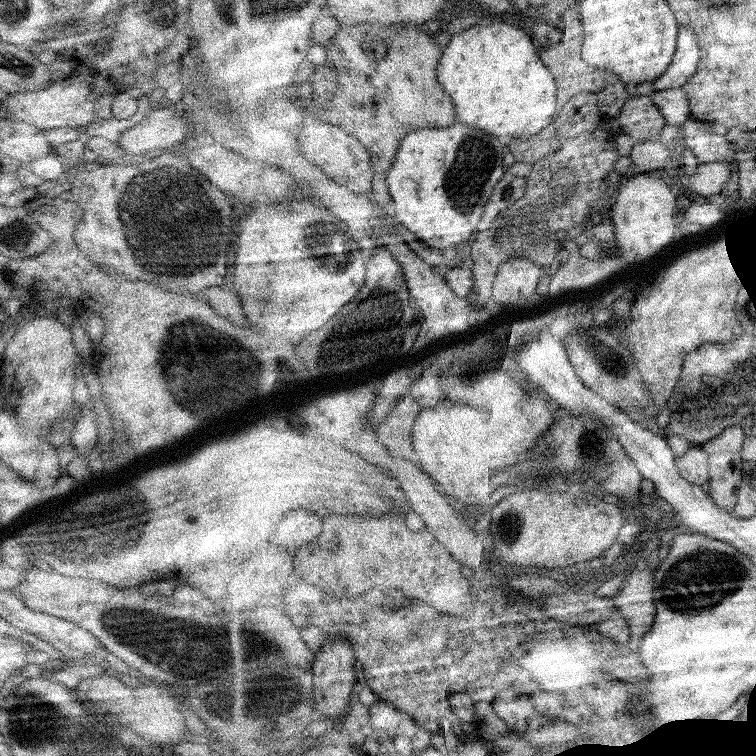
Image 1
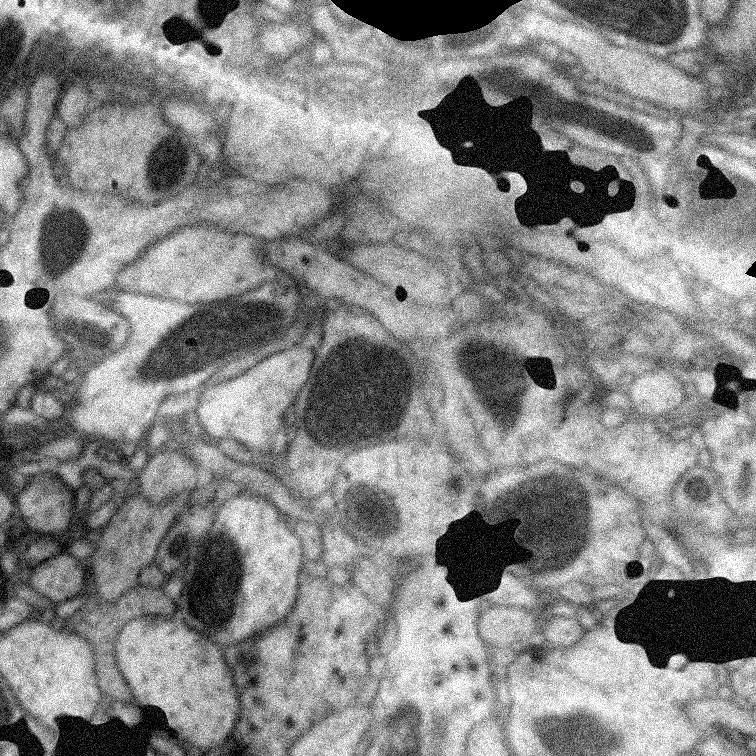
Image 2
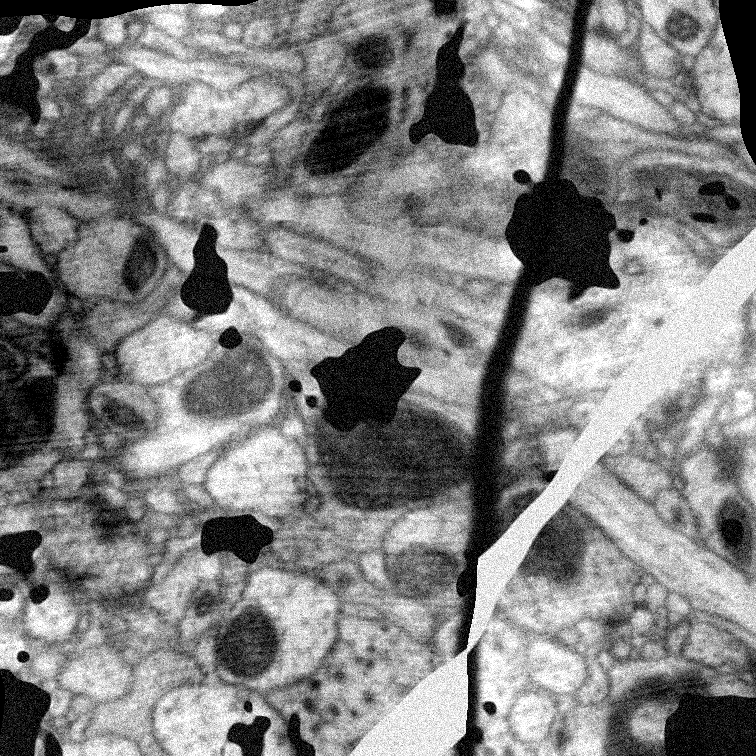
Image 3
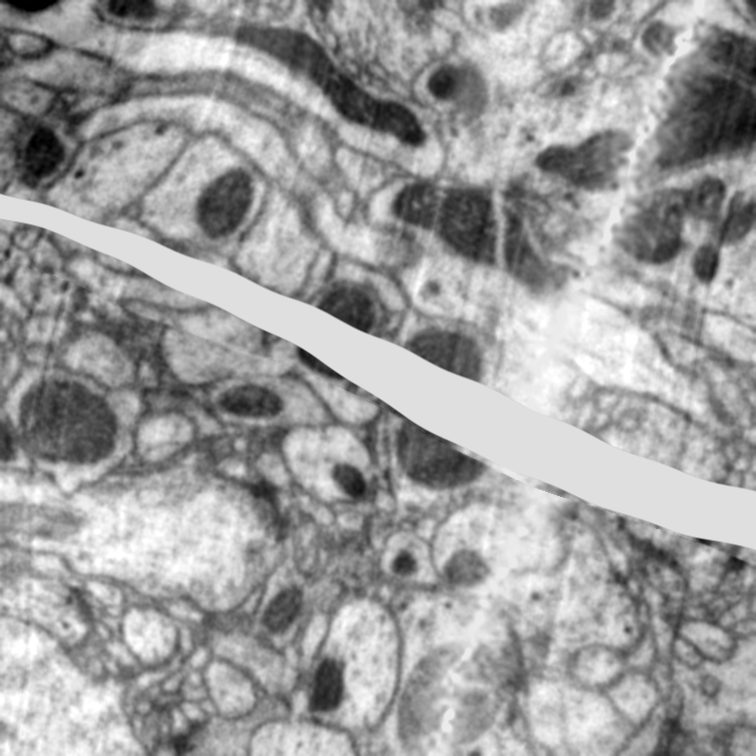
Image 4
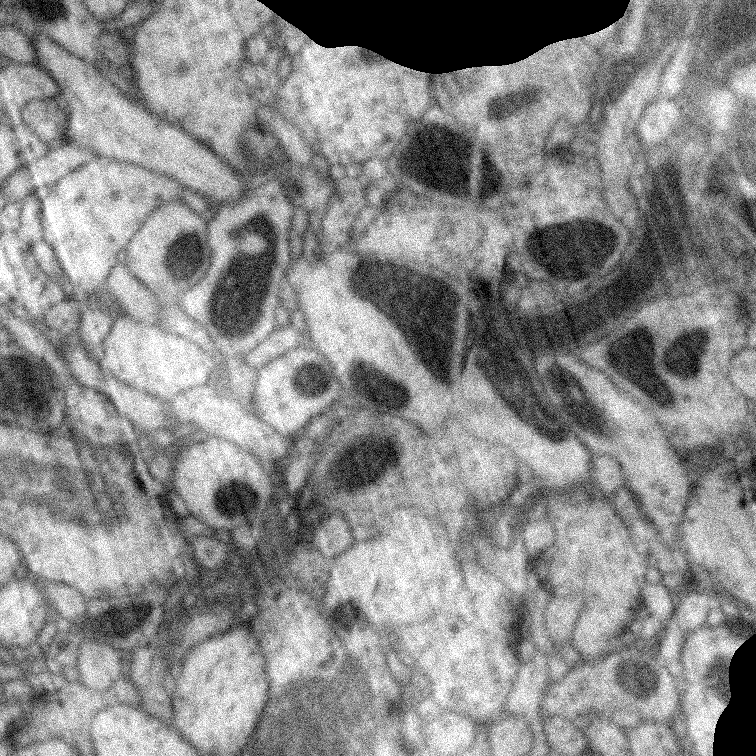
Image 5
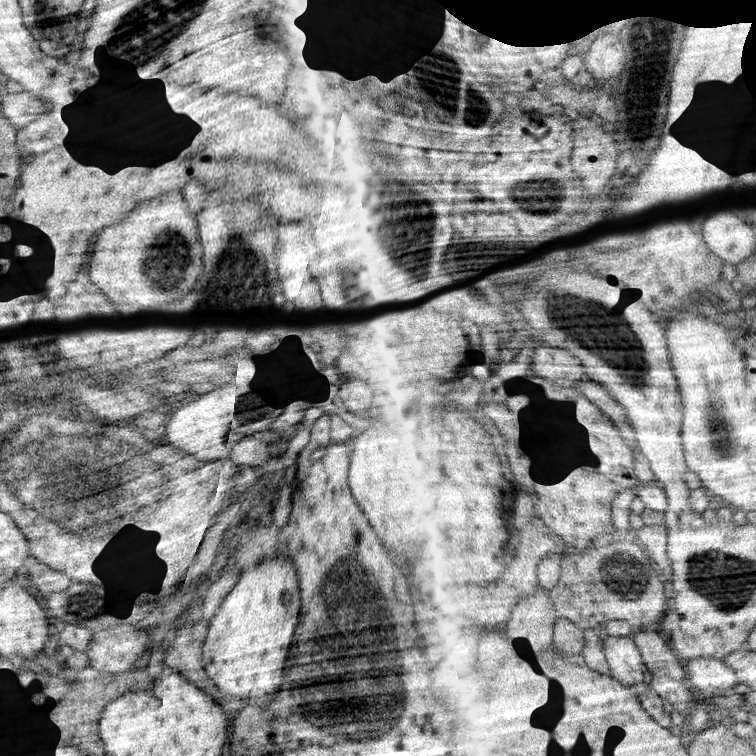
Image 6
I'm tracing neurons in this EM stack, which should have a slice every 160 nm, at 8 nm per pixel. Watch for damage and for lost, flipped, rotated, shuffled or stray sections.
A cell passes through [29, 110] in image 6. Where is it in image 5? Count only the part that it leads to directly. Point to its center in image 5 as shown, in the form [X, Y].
[43, 118]

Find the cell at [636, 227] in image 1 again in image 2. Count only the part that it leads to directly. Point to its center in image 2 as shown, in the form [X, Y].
[46, 503]

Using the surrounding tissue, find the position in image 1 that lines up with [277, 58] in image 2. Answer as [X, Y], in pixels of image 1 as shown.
[391, 645]

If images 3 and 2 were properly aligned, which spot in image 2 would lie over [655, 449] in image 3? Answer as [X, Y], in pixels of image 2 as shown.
[687, 413]

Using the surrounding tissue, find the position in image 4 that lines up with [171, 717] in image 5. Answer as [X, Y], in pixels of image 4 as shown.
[314, 727]

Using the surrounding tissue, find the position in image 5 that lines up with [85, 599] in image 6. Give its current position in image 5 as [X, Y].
[83, 613]

